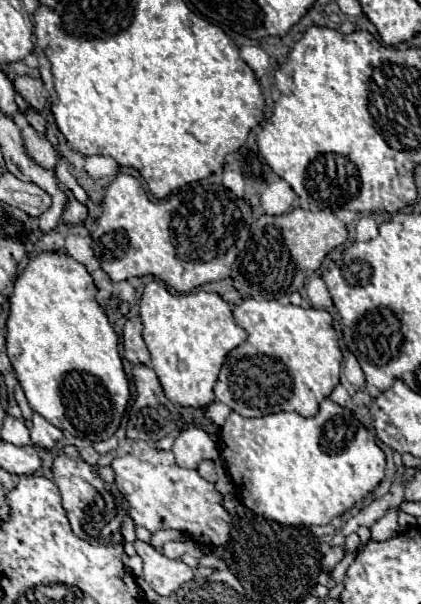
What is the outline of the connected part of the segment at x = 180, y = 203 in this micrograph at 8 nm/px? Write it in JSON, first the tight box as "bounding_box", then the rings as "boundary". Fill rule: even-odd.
{"bounding_box":[91,173,251,293],"boundary":[[[121,173],[121,175],[117,175],[115,181],[111,181],[111,185],[105,189],[105,197],[103,197],[101,207],[103,207],[103,213],[101,213],[101,217],[97,219],[97,225],[95,225],[93,231],[91,231],[91,239],[93,239],[95,257],[99,259],[101,269],[103,269],[103,271],[109,275],[109,279],[113,279],[113,281],[125,281],[125,279],[131,279],[131,277],[153,275],[153,277],[161,279],[165,285],[169,285],[173,291],[177,291],[177,293],[189,293],[189,291],[193,291],[193,289],[197,289],[197,287],[201,287],[201,285],[205,285],[205,283],[225,279],[225,277],[231,273],[233,261],[237,259],[237,255],[241,253],[241,249],[245,247],[245,243],[247,243],[247,239],[249,239],[251,207],[249,207],[249,203],[247,203],[245,199],[235,197],[235,195],[233,195],[229,189],[225,189],[223,185],[207,185],[207,187],[203,187],[201,183],[195,183],[195,185],[191,185],[191,187],[187,187],[185,193],[167,197],[167,199],[163,199],[163,201],[153,201],[153,199],[149,199],[149,195],[145,193],[145,189],[141,187],[141,183],[139,183],[135,177]]]}

